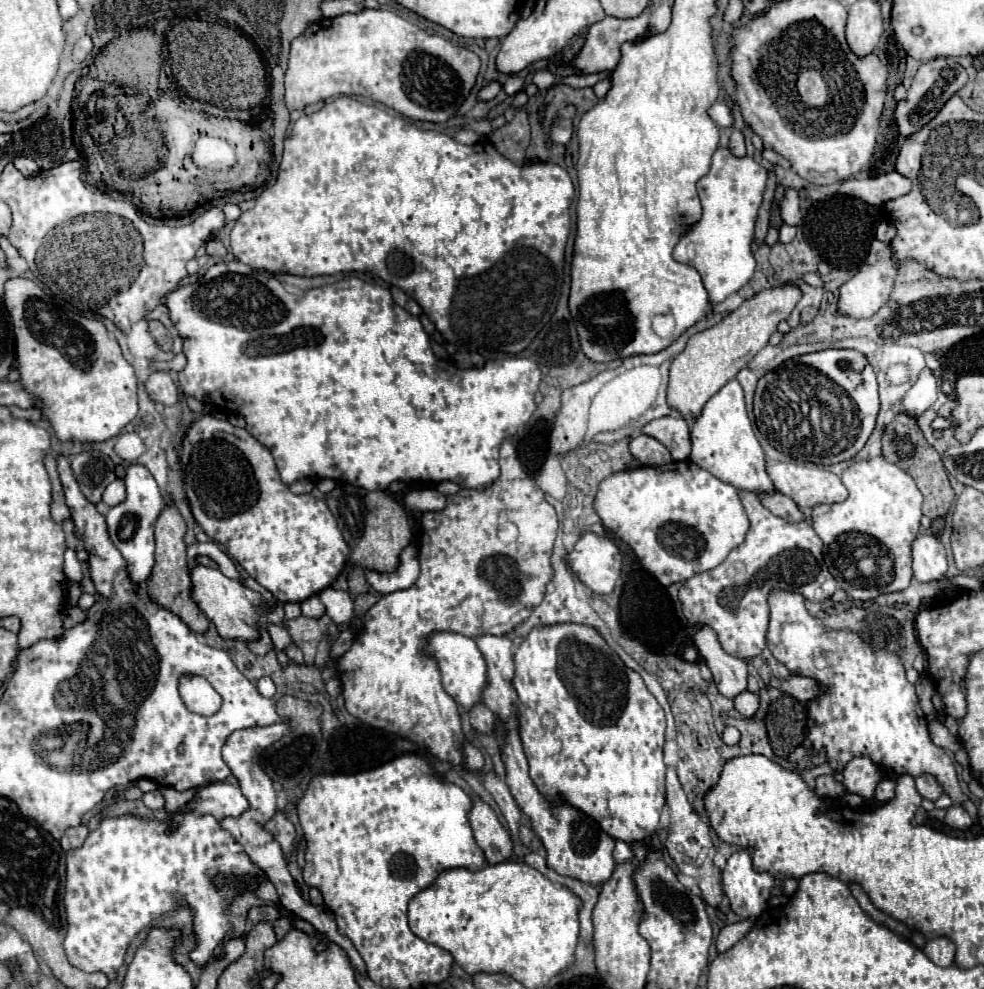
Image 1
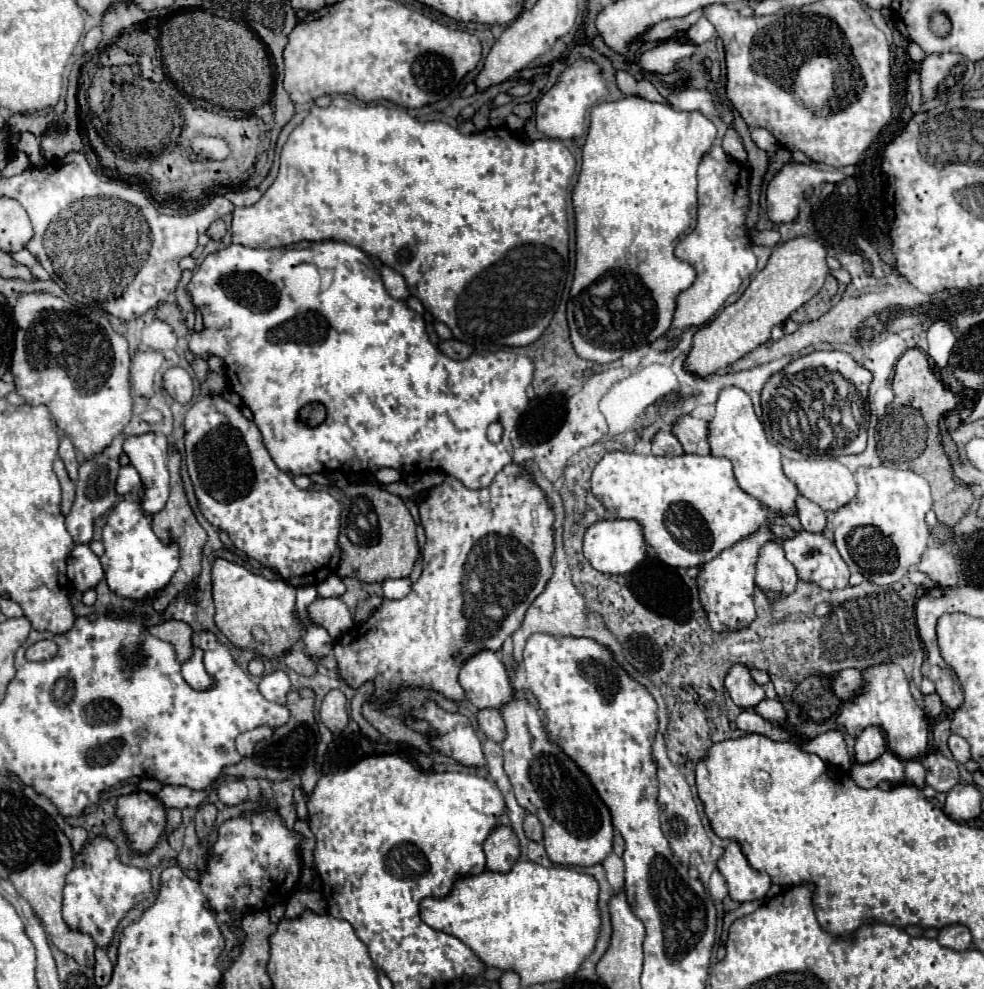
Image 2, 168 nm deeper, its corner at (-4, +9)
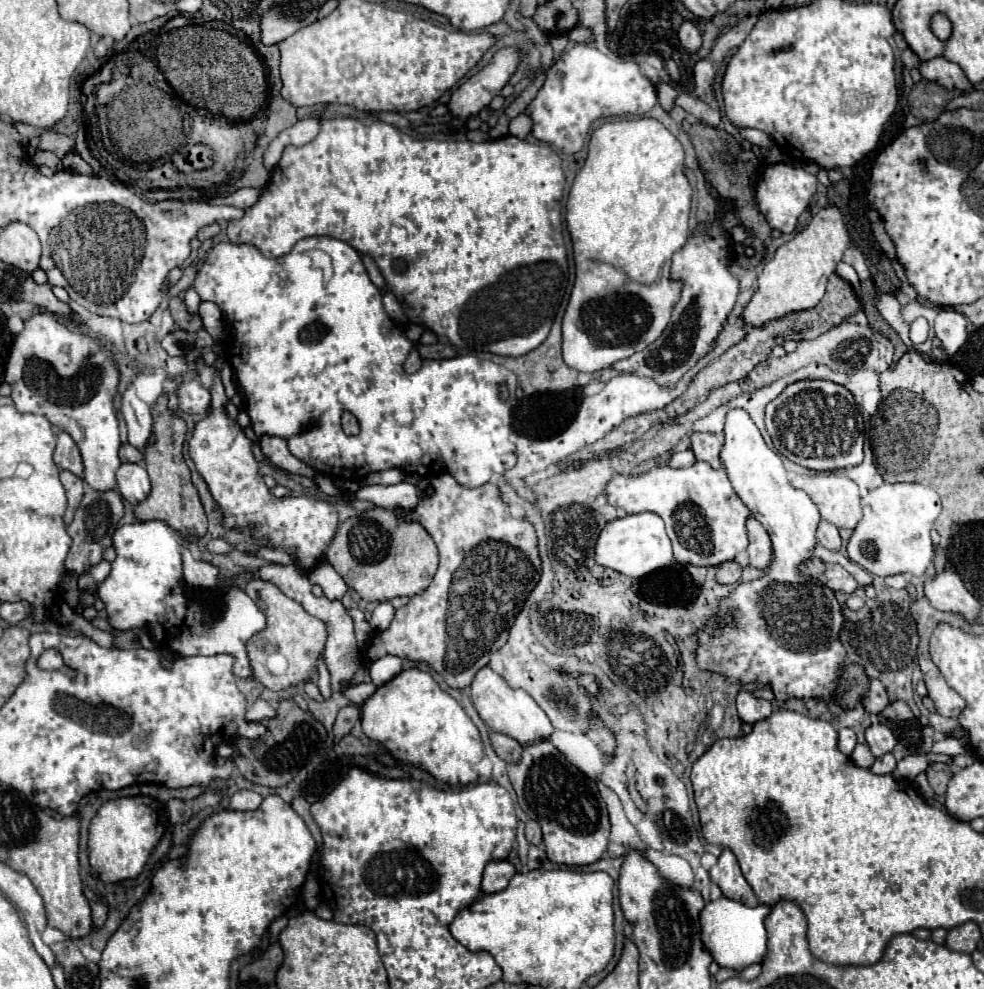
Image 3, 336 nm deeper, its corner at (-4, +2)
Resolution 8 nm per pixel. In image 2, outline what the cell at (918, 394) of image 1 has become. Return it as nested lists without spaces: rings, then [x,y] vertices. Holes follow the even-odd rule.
[[[947,320],[933,322],[931,328],[927,330],[927,342],[929,342],[927,356],[933,360],[933,364],[939,370],[947,368],[947,360],[949,360],[951,348],[957,342],[957,338],[953,334],[953,328],[951,328],[951,322],[947,322]]]

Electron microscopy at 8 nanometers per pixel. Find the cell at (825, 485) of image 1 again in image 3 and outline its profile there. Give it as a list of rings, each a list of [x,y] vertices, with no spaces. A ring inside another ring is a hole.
[[[823,471],[793,477],[793,487],[803,489],[819,507],[821,517],[839,529],[855,529],[861,521],[861,499],[855,481],[841,471]]]

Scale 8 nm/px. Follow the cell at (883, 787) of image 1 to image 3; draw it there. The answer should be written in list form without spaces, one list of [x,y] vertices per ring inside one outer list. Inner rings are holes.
[[[885,753],[885,755],[881,755],[881,757],[875,759],[871,771],[877,773],[877,775],[885,775],[885,773],[891,773],[895,769],[895,765],[897,765],[897,761],[895,761],[893,753]]]

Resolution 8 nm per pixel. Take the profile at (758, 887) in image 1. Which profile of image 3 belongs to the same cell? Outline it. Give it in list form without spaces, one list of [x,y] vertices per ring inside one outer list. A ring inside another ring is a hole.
[[[723,849],[717,865],[709,873],[711,873],[711,881],[715,885],[719,885],[719,889],[723,891],[725,897],[737,899],[741,903],[749,903],[749,907],[759,905],[759,901],[757,901],[751,885],[745,881],[731,849]]]

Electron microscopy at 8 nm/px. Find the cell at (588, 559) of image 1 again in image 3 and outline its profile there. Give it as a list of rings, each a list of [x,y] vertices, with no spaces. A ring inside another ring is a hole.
[[[651,511],[609,521],[597,539],[595,559],[603,567],[615,569],[615,571],[619,571],[627,577],[635,577],[635,579],[639,579],[651,571],[669,567],[675,561],[671,539],[667,537],[667,531],[665,531],[665,523],[657,513],[651,513]]]

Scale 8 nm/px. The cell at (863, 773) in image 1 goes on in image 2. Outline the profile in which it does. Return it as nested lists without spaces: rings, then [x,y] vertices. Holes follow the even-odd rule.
[[[865,728],[855,740],[855,760],[859,764],[875,762],[887,750],[885,738],[879,728]]]

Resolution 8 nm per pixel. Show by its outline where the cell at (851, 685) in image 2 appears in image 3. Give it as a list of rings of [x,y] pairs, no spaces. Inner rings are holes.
[[[871,679],[869,693],[867,693],[867,697],[863,699],[863,707],[865,707],[869,713],[877,715],[877,713],[881,713],[887,705],[889,705],[889,695],[887,695],[885,685],[883,685],[879,679]]]

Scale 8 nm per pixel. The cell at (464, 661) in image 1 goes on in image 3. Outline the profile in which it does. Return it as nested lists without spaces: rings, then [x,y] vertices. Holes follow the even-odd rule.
[[[483,667],[473,683],[471,683],[471,701],[479,713],[479,717],[489,725],[489,729],[509,735],[515,741],[519,741],[523,747],[547,741],[553,733],[553,725],[545,711],[531,699],[531,695],[525,689],[511,689],[501,675],[491,671],[491,667]]]

